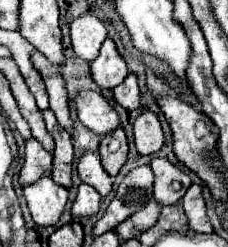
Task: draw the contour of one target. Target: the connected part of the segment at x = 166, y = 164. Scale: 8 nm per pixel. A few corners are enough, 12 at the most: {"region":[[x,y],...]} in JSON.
{"region":[[153,158],[153,198],[177,204],[191,178],[167,158]]}

